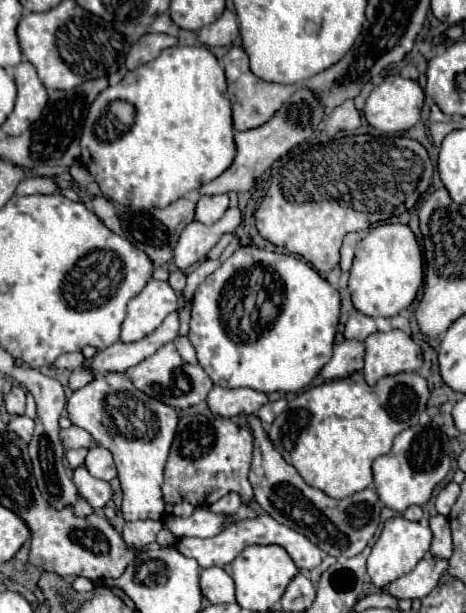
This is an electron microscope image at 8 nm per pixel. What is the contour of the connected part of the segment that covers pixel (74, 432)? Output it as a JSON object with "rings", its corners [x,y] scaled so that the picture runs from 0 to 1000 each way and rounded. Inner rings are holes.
{"rings":[[[159,693],[146,697],[146,700],[133,700],[129,713],[133,713],[133,723],[137,723],[142,732],[167,732],[167,729],[189,732],[197,726],[193,706],[172,700],[172,697],[159,697]]]}

